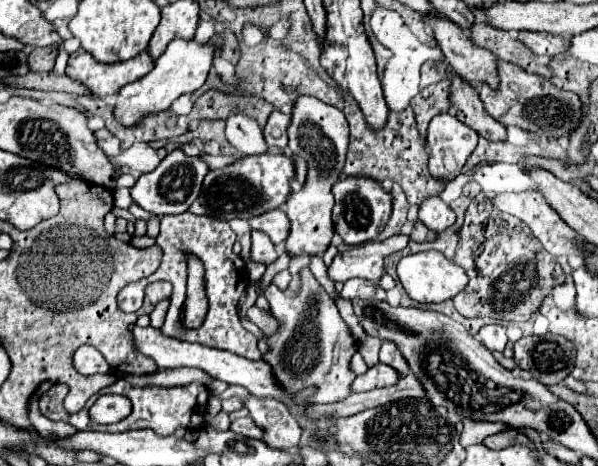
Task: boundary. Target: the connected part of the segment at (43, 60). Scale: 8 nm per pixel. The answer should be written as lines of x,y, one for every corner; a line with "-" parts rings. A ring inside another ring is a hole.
36,48
28,54
28,64
32,72
52,72
56,60
54,48

